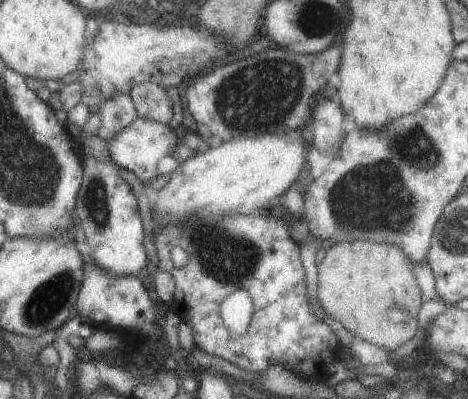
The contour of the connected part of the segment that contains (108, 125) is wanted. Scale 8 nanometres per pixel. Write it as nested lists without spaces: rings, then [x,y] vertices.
[[[119,91],[114,92],[107,100],[104,100],[95,111],[100,116],[97,136],[105,142],[137,118],[129,95]]]

